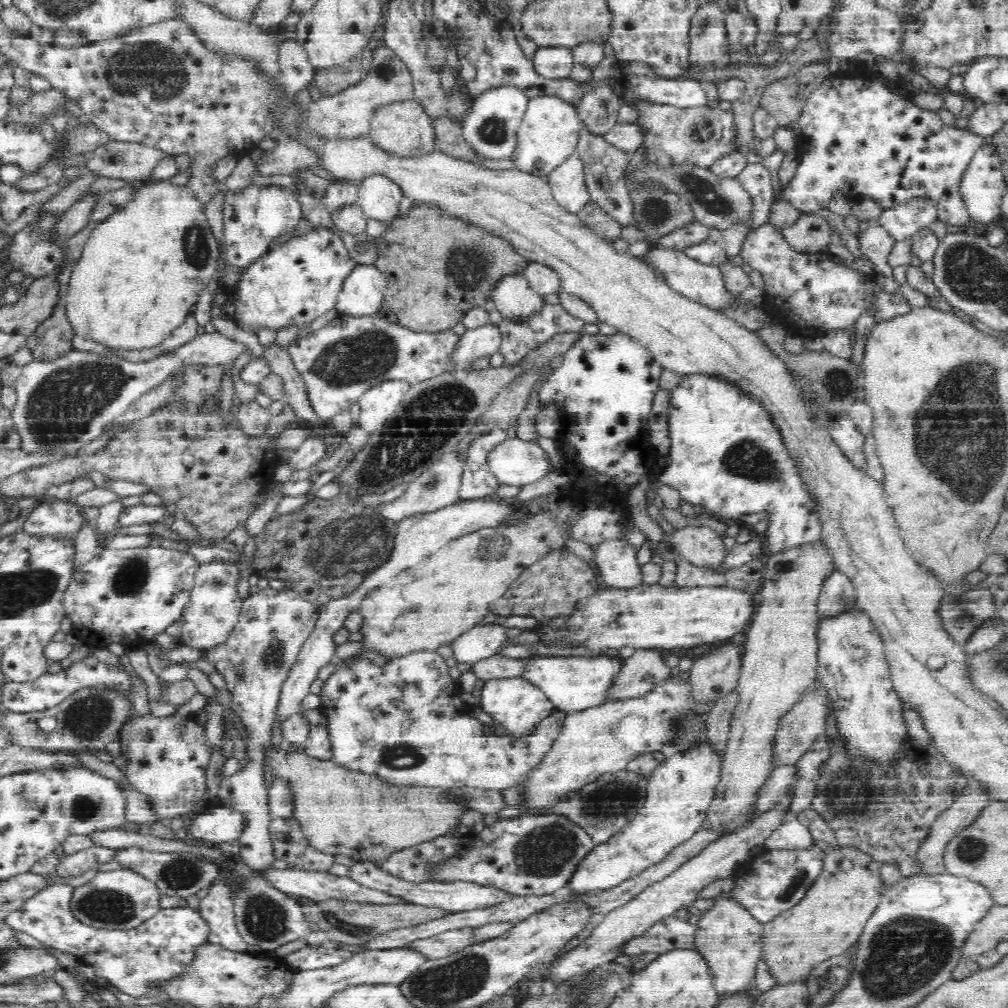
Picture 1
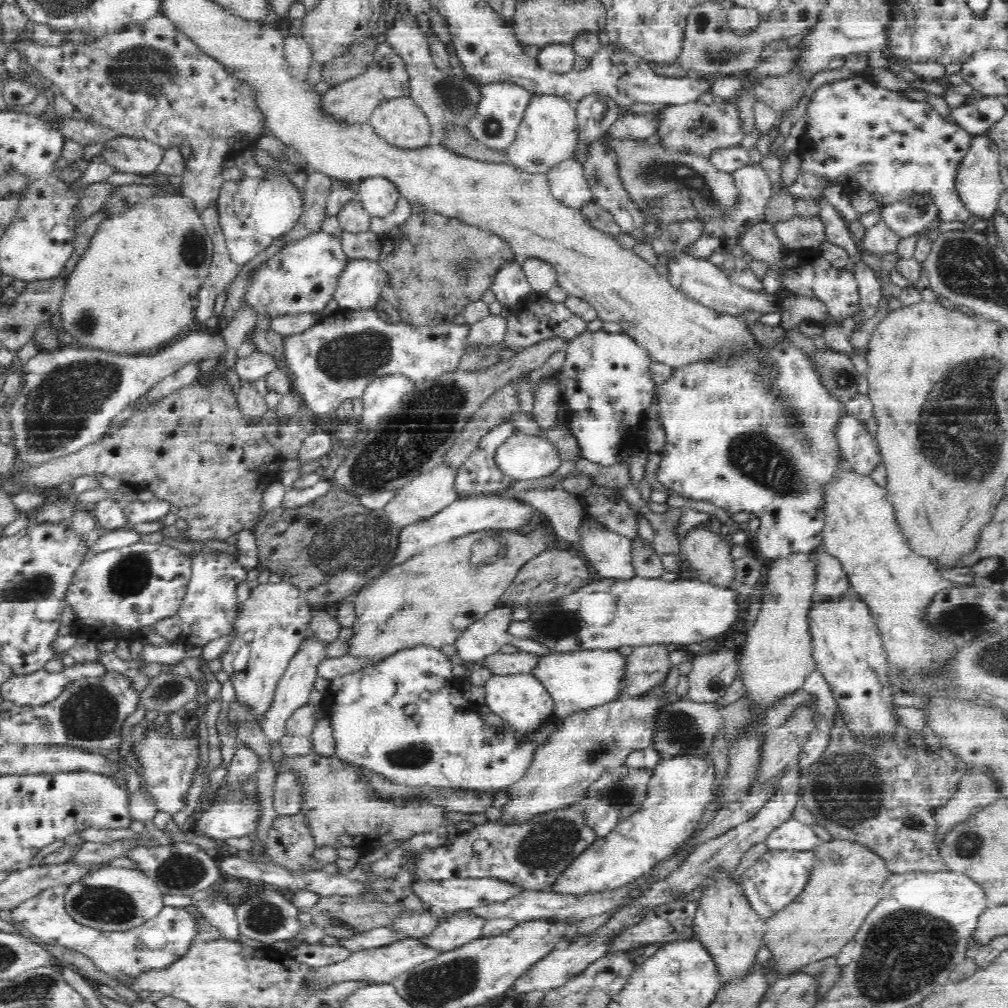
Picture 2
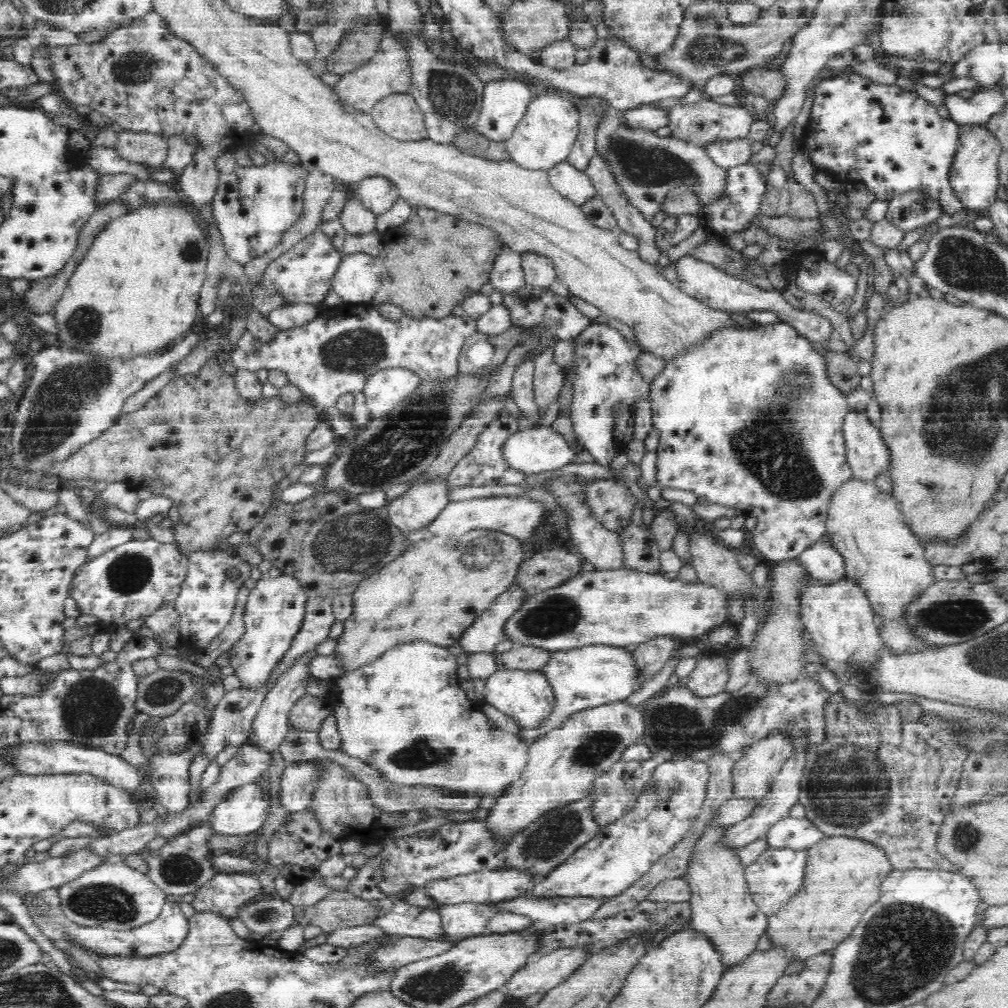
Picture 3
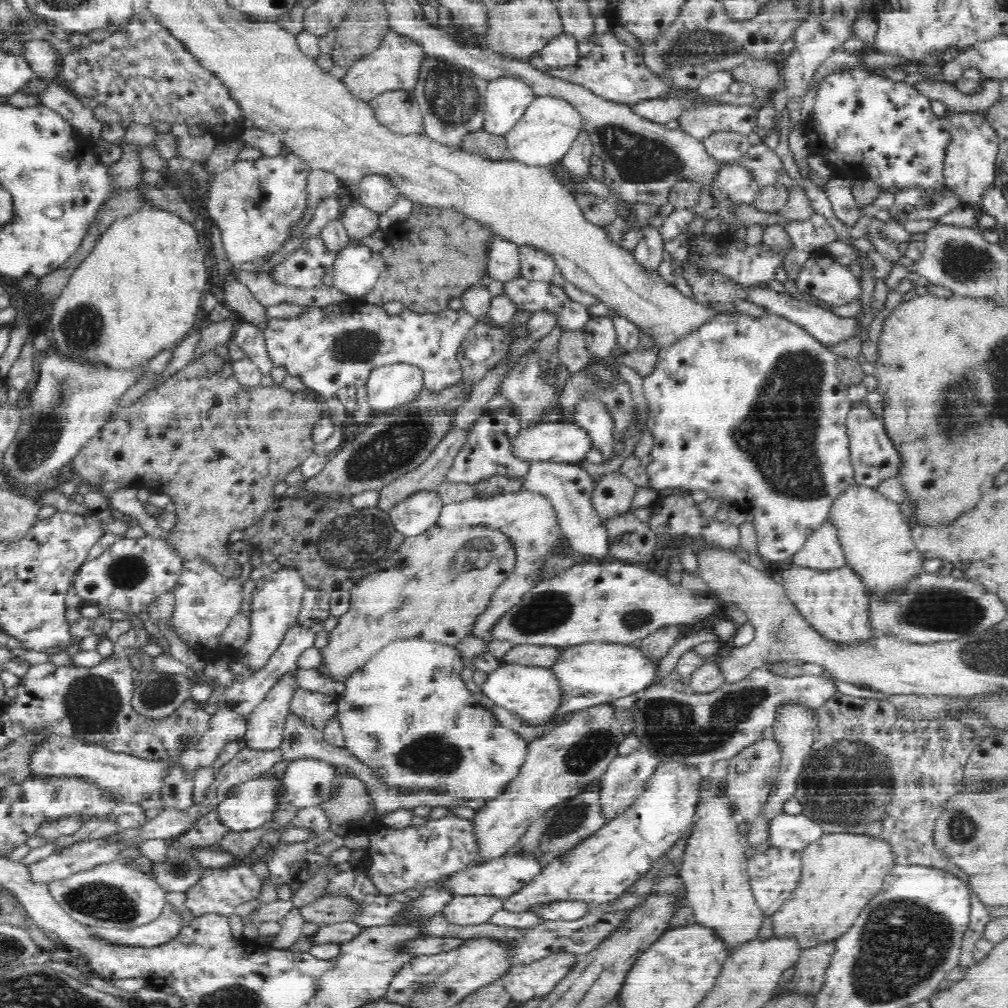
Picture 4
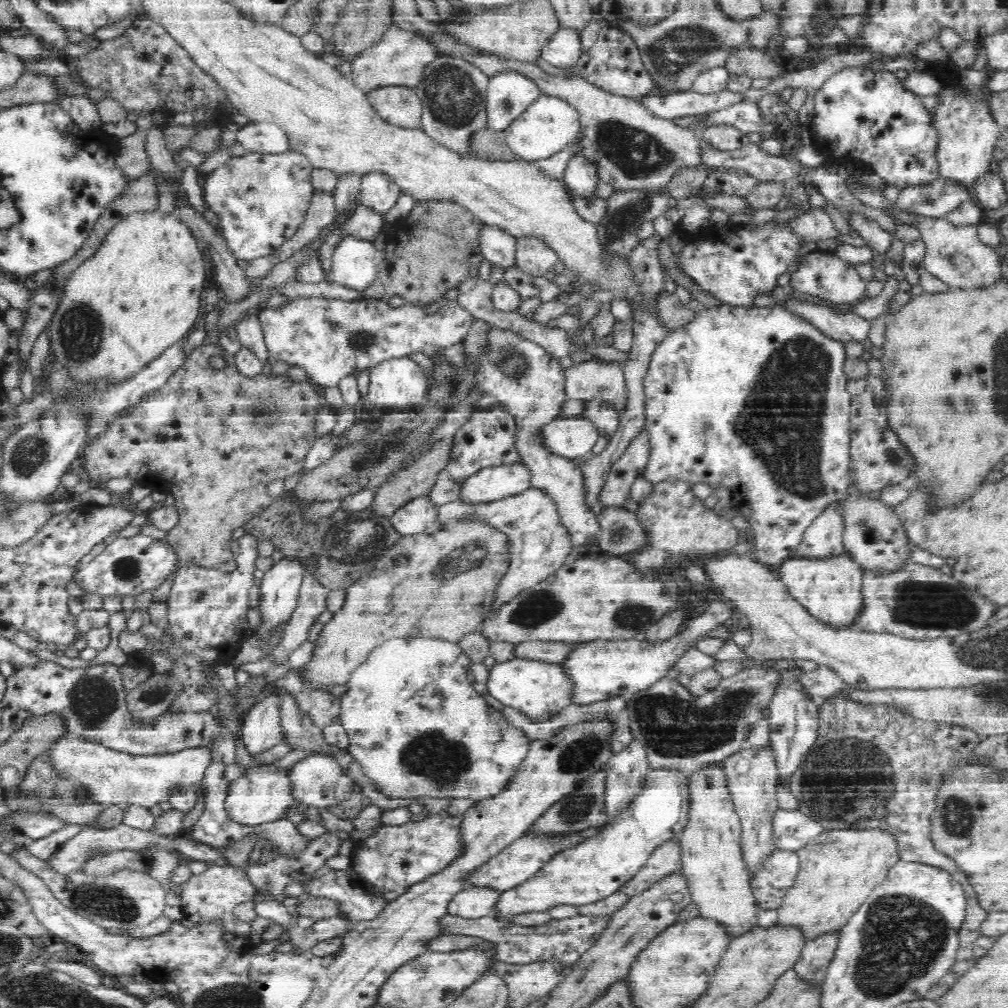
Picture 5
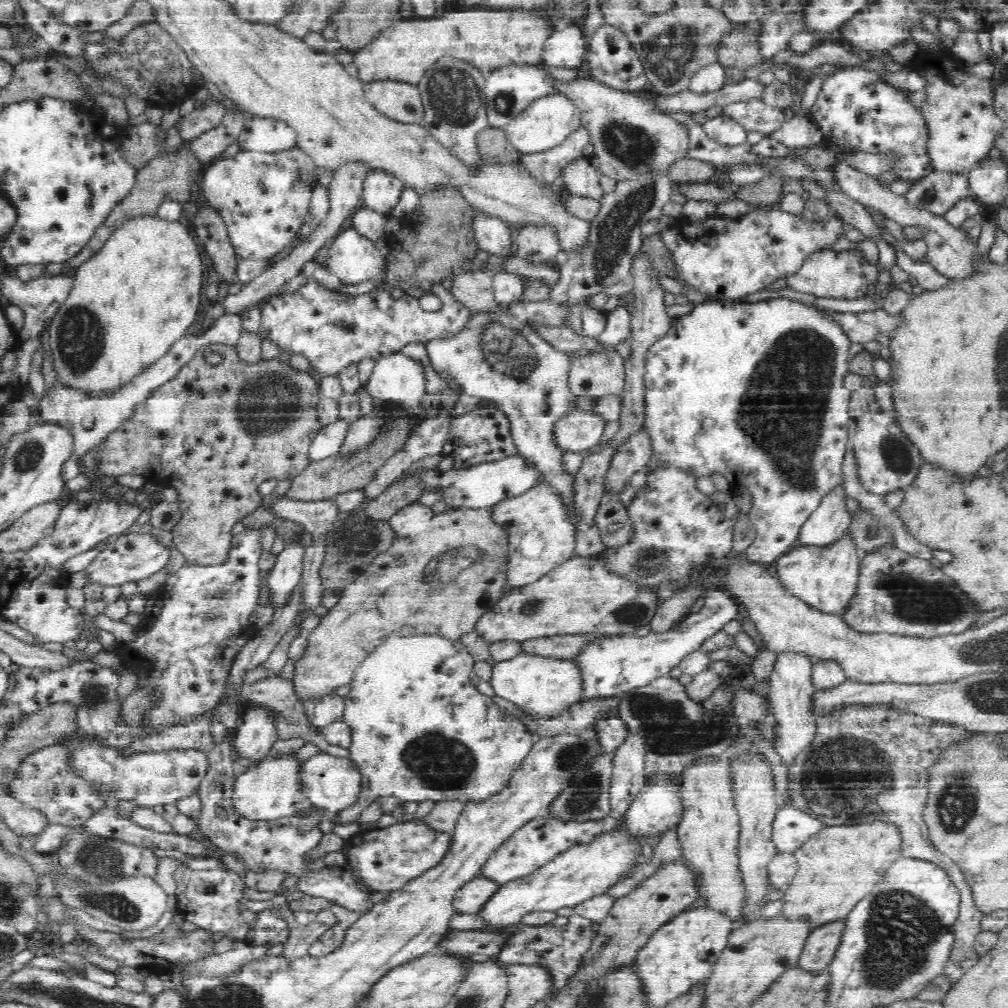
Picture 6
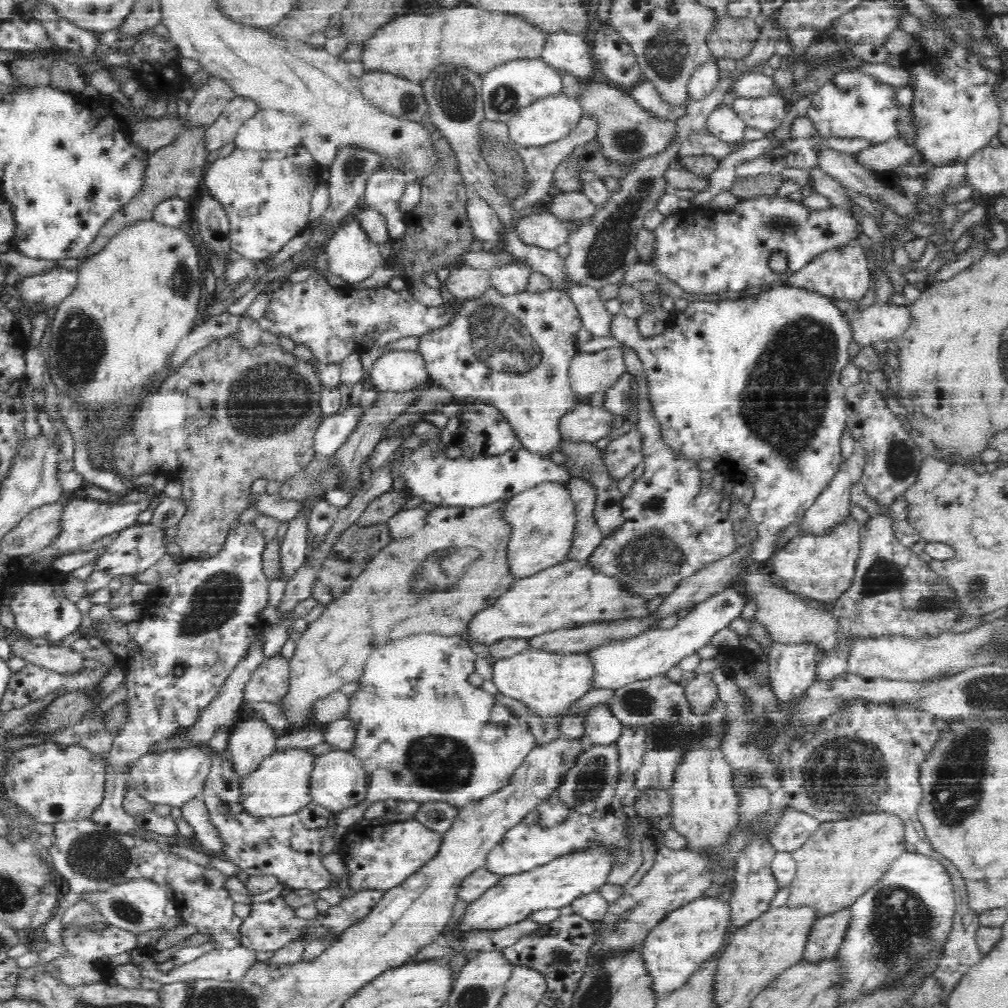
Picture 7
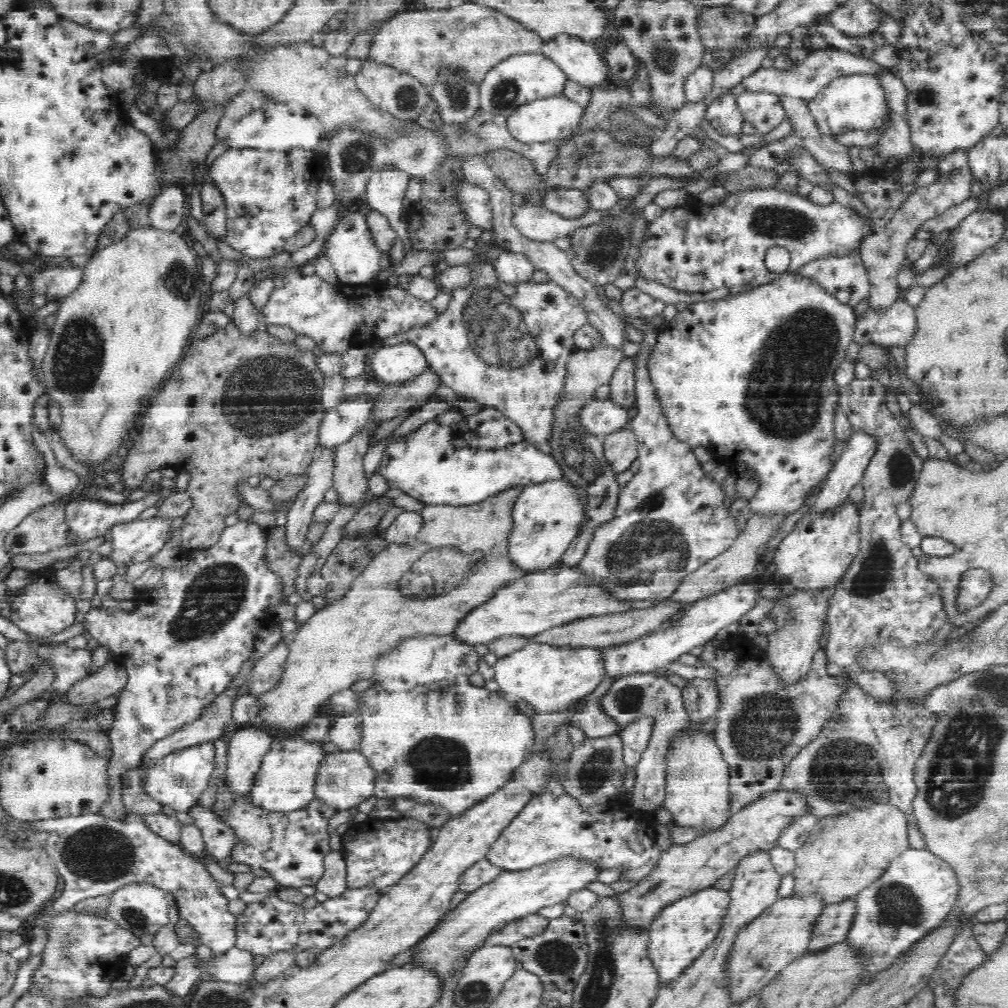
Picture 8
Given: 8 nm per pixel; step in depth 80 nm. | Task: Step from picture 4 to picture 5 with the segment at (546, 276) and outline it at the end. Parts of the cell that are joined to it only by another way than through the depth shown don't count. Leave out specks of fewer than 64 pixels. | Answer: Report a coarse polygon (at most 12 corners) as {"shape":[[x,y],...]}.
{"shape":[[518,239],[518,268],[545,278],[558,262],[538,239]]}

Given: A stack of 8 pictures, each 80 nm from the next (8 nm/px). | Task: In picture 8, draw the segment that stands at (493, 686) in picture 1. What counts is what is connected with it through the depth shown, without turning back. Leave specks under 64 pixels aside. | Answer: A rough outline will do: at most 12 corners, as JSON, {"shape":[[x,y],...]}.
{"shape":[[532,642],[493,669],[536,713],[564,712],[602,682],[598,649]]}

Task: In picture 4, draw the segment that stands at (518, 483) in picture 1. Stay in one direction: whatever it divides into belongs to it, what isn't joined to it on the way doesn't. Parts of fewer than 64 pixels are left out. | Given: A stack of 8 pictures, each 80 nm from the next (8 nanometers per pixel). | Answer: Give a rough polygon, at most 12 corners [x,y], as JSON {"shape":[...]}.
{"shape":[[536,422],[510,440],[510,456],[573,464],[590,439],[574,426]]}

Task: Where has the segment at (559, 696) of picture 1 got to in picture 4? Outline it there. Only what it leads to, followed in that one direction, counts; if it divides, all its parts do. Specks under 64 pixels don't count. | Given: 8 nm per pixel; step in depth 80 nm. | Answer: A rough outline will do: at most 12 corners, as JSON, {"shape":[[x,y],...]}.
{"shape":[[633,645],[560,649],[548,668],[570,713],[652,684],[656,668]]}

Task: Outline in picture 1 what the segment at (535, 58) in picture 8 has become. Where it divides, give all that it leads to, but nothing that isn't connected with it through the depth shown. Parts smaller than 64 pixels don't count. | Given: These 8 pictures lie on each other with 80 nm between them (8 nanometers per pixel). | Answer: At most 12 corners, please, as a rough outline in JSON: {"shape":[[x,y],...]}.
{"shape":[[516,87],[474,98],[462,138],[477,158],[513,160],[529,98]]}

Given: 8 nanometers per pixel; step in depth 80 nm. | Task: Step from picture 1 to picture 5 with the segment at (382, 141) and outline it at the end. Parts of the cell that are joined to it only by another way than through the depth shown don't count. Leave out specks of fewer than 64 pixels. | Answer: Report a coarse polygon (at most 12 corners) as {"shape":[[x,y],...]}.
{"shape":[[388,87],[367,98],[384,122],[421,128],[415,89]]}

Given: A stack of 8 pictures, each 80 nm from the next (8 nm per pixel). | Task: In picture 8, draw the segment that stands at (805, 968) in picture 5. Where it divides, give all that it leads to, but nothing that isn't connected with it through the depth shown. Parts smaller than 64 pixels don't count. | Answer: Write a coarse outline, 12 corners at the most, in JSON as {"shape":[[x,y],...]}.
{"shape":[[855,899],[824,907],[807,953],[833,950],[854,920]]}

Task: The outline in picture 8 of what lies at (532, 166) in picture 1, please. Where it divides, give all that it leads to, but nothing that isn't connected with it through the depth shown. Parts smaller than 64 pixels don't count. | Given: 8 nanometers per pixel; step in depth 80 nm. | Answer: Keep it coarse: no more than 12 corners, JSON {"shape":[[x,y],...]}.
{"shape":[[564,94],[518,107],[509,133],[524,144],[566,138],[583,108]]}

